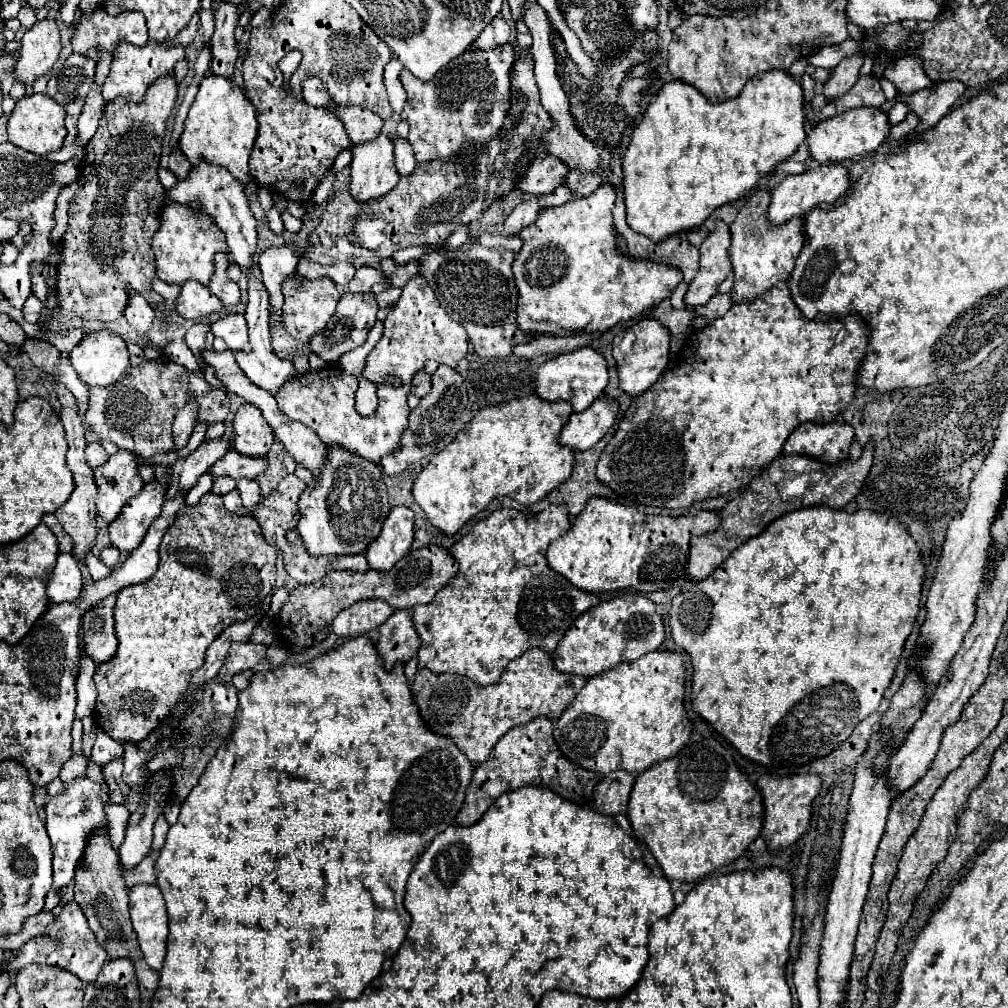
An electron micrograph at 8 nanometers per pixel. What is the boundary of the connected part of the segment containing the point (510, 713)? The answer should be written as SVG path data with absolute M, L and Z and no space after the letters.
M532 649L508 663L500 681L488 687L480 687L462 675L436 675L428 669L420 669L412 683L412 695L428 729L436 735L450 737L468 761L478 765L488 759L498 739L512 727L524 725L540 715L556 721L584 683L584 677L560 675L560 671L552 667L552 659L546 651Z

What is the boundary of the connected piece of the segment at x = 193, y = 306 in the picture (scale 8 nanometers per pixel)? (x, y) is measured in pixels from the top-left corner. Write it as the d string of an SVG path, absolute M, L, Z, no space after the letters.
M188 281L182 285L180 295L176 297L174 305L176 313L180 313L184 319L198 319L206 315L216 315L224 309L220 299L210 293L210 289L202 283Z

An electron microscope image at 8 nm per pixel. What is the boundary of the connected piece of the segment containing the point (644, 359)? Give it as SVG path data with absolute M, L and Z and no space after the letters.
M642 319L638 323L634 323L634 327L630 327L614 338L612 355L614 355L616 367L618 367L620 391L628 393L630 397L636 397L636 395L646 393L658 381L660 373L668 365L668 357L670 357L668 341L670 341L668 329L662 327L656 319Z

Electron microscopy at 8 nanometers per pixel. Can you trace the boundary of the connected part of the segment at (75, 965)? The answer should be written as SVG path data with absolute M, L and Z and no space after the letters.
M70 901L62 909L62 913L56 917L56 921L46 927L42 937L34 937L18 949L16 959L10 963L10 973L14 977L22 967L38 963L38 965L60 967L64 971L74 973L84 983L92 983L98 977L98 973L100 973L100 969L104 967L106 961L108 961L108 955L104 955L104 949L96 943L96 937L94 937L92 929L88 927L88 921L86 921L82 909L78 907L78 903Z

